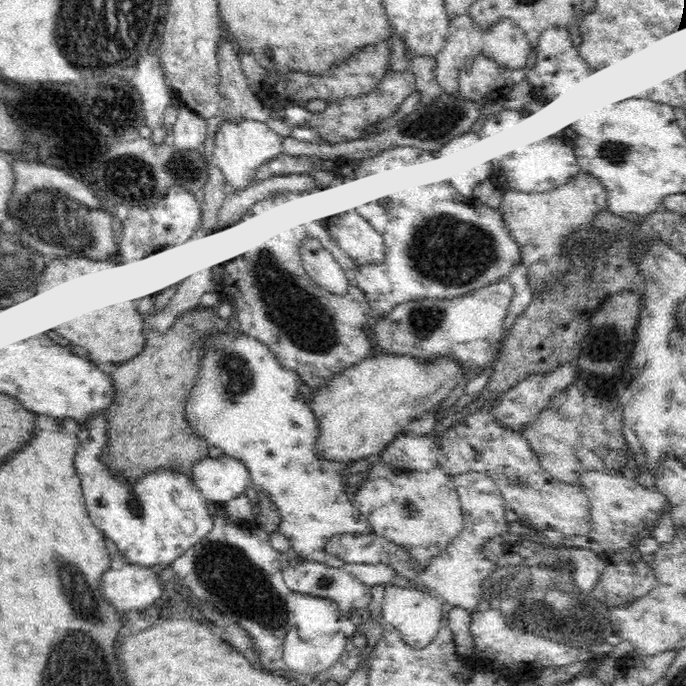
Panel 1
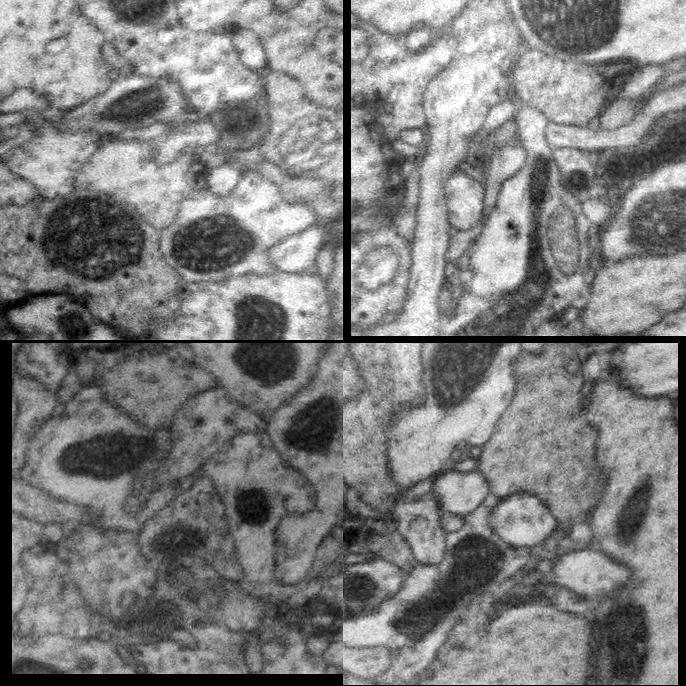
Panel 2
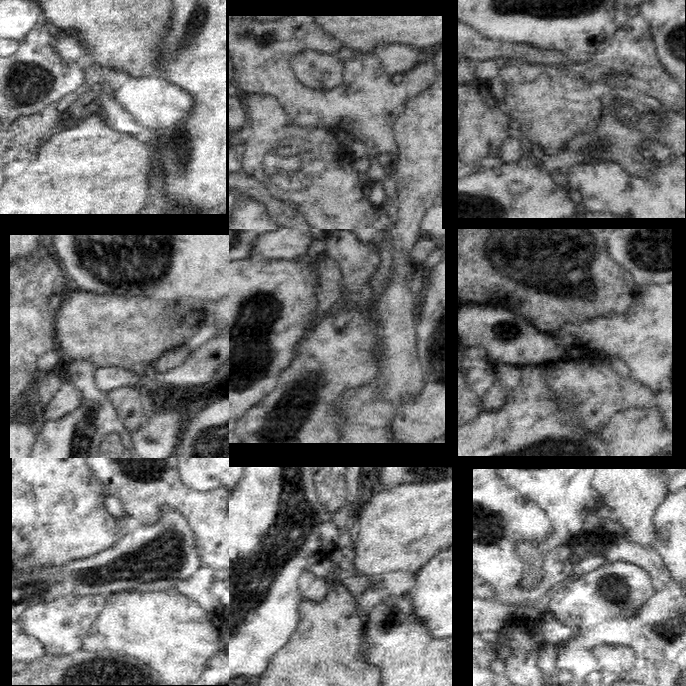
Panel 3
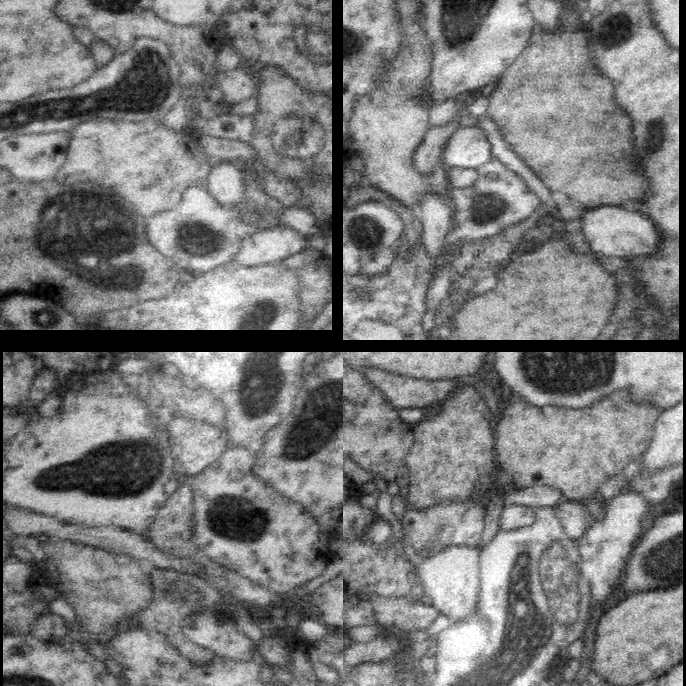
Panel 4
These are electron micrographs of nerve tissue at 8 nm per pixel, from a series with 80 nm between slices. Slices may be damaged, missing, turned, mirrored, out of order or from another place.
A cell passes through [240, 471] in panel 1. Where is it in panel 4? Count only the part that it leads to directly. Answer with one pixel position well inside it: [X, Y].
[469, 148]

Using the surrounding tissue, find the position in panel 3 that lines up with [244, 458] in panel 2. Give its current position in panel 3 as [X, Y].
[677, 5]

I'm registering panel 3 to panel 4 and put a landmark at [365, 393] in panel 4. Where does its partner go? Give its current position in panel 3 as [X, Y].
[353, 57]

